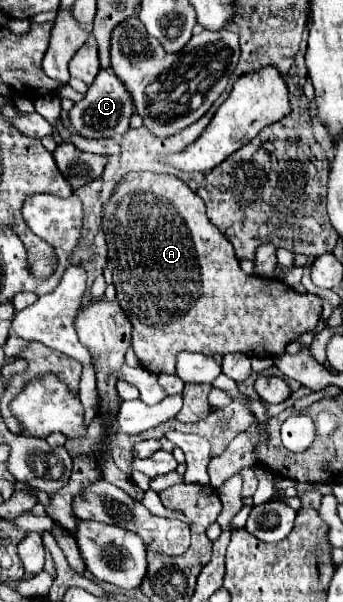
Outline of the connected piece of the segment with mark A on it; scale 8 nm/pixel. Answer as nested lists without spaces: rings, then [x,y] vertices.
[[[127,174],[109,200],[109,206],[105,206],[101,226],[113,268],[117,302],[133,324],[133,350],[141,366],[151,374],[175,374],[177,356],[183,350],[205,356],[240,352],[275,358],[285,354],[285,346],[299,334],[317,326],[321,298],[315,294],[299,294],[275,278],[245,276],[231,242],[209,222],[203,200],[171,174]]]

